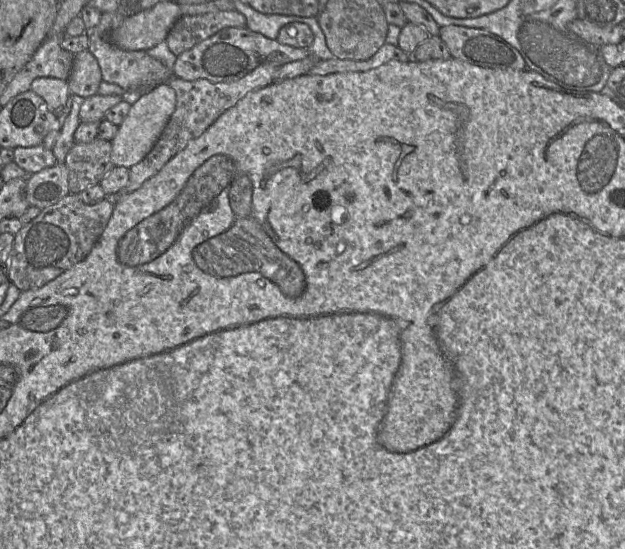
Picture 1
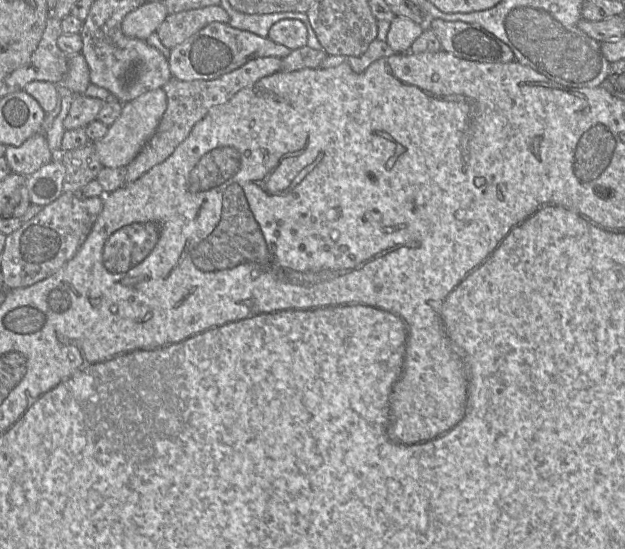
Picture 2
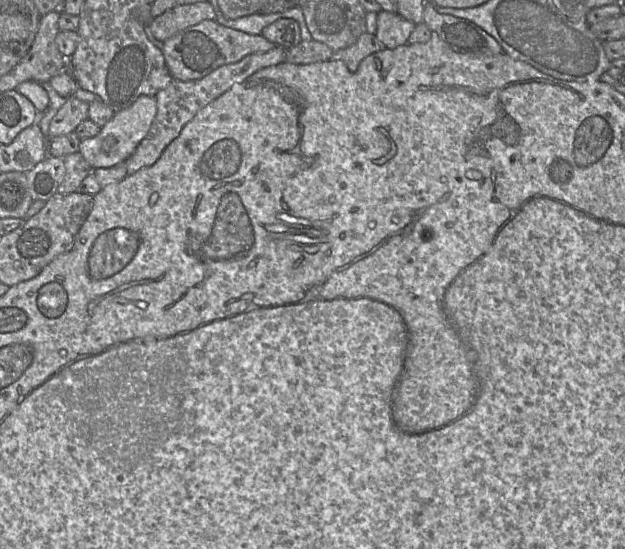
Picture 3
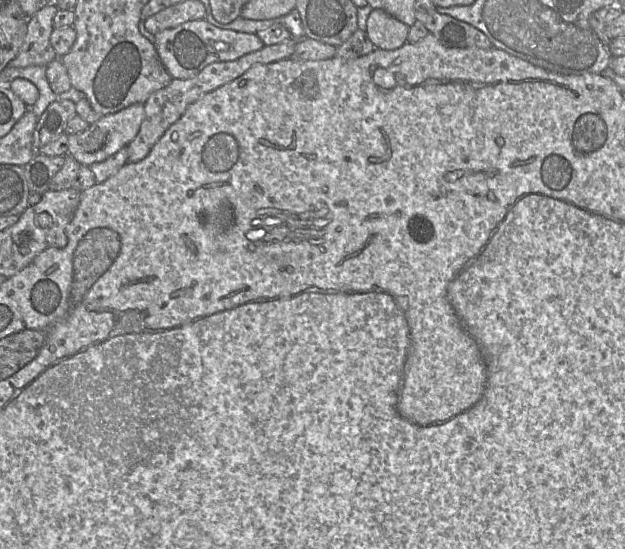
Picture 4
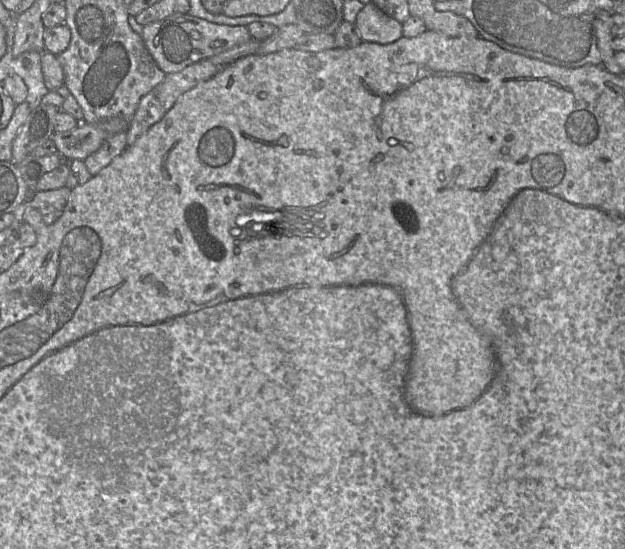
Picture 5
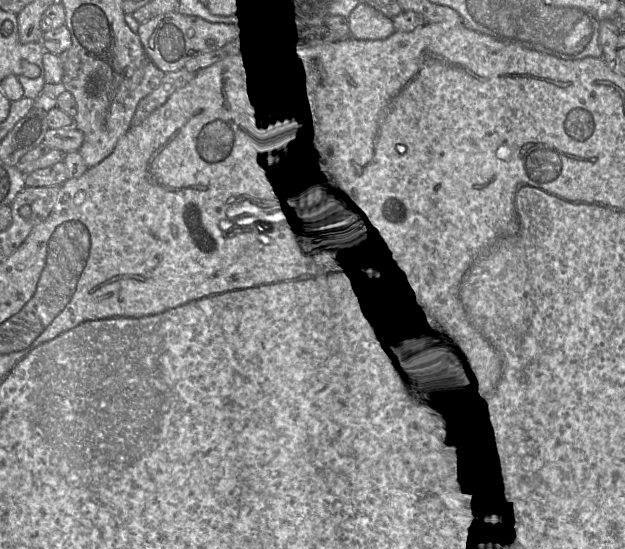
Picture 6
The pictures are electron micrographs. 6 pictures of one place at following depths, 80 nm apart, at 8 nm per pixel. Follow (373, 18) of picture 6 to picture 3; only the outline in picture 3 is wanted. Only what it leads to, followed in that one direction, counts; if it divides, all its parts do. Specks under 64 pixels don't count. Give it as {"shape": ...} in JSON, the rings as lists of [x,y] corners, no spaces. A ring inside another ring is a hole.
{"shape":[[[381,10],[377,13],[376,37],[388,49],[395,49],[408,43],[416,24],[398,13]]]}

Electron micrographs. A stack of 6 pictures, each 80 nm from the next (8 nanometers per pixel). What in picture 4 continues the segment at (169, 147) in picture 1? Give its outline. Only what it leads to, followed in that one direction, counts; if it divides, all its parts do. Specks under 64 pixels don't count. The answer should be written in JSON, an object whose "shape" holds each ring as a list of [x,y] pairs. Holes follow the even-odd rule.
{"shape":[[[290,38],[278,44],[265,45],[260,50],[245,54],[236,60],[211,63],[193,78],[184,80],[172,78],[167,86],[152,93],[143,103],[145,117],[136,137],[126,146],[128,154],[127,163],[136,163],[143,160],[165,132],[182,117],[191,104],[198,101],[207,93],[240,77],[254,64],[267,64],[290,58],[296,43],[296,39]]]}

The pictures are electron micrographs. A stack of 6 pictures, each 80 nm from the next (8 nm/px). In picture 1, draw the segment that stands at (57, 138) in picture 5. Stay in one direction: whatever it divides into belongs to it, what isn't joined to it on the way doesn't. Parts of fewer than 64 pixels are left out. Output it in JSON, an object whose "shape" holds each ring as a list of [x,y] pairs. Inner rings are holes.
{"shape":[[[162,83],[144,91],[140,98],[131,104],[127,116],[118,126],[118,131],[111,140],[113,164],[129,169],[144,159],[160,138],[175,108],[176,93],[168,83]]]}

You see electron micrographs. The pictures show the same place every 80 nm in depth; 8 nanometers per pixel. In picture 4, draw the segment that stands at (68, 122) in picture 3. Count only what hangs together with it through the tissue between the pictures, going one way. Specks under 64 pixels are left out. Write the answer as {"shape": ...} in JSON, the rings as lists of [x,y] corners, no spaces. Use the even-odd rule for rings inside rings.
{"shape":[[[56,100],[48,105],[45,111],[37,118],[33,134],[35,150],[58,139],[65,133],[68,121],[76,114],[76,104],[72,100]]]}

